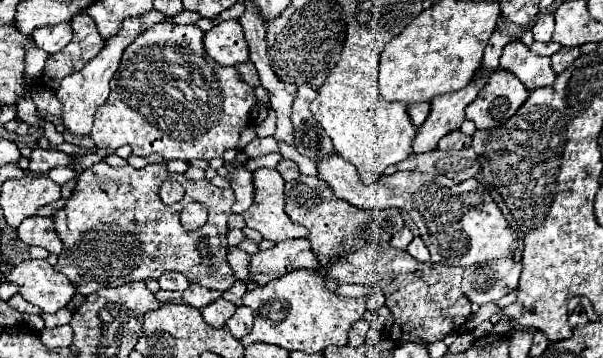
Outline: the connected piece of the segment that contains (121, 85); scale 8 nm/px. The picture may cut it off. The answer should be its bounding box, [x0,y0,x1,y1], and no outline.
[91,21,257,159]

